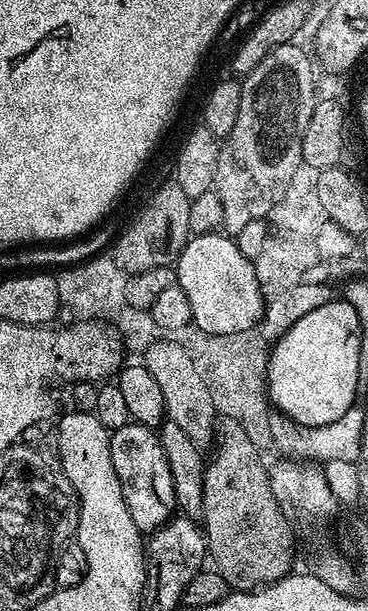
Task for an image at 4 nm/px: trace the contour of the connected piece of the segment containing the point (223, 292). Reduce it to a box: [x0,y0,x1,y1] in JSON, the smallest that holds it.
[175,256,265,336]

